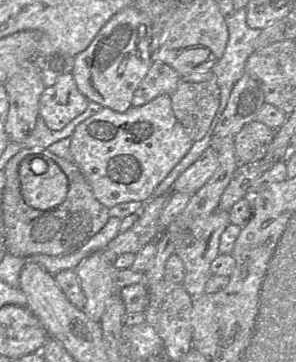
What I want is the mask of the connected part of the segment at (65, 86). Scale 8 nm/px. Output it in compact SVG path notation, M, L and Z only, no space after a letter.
M65 74L60 76L54 85L44 89L39 102L39 117L50 129L61 130L71 120L83 113L89 102L88 98L77 88L73 75Z

